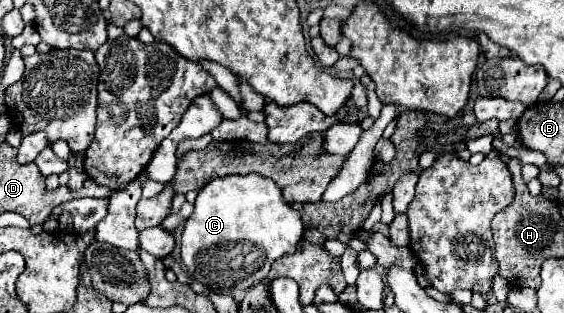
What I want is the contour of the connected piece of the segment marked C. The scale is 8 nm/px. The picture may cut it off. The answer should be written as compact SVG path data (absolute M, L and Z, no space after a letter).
M229 174L217 180L211 180L203 186L195 200L195 210L187 218L183 236L181 236L181 262L187 268L189 276L205 284L215 294L235 294L251 288L253 284L261 282L271 262L281 258L283 254L293 254L297 242L303 234L303 222L299 212L285 204L279 186L273 180L267 180L259 174Z

